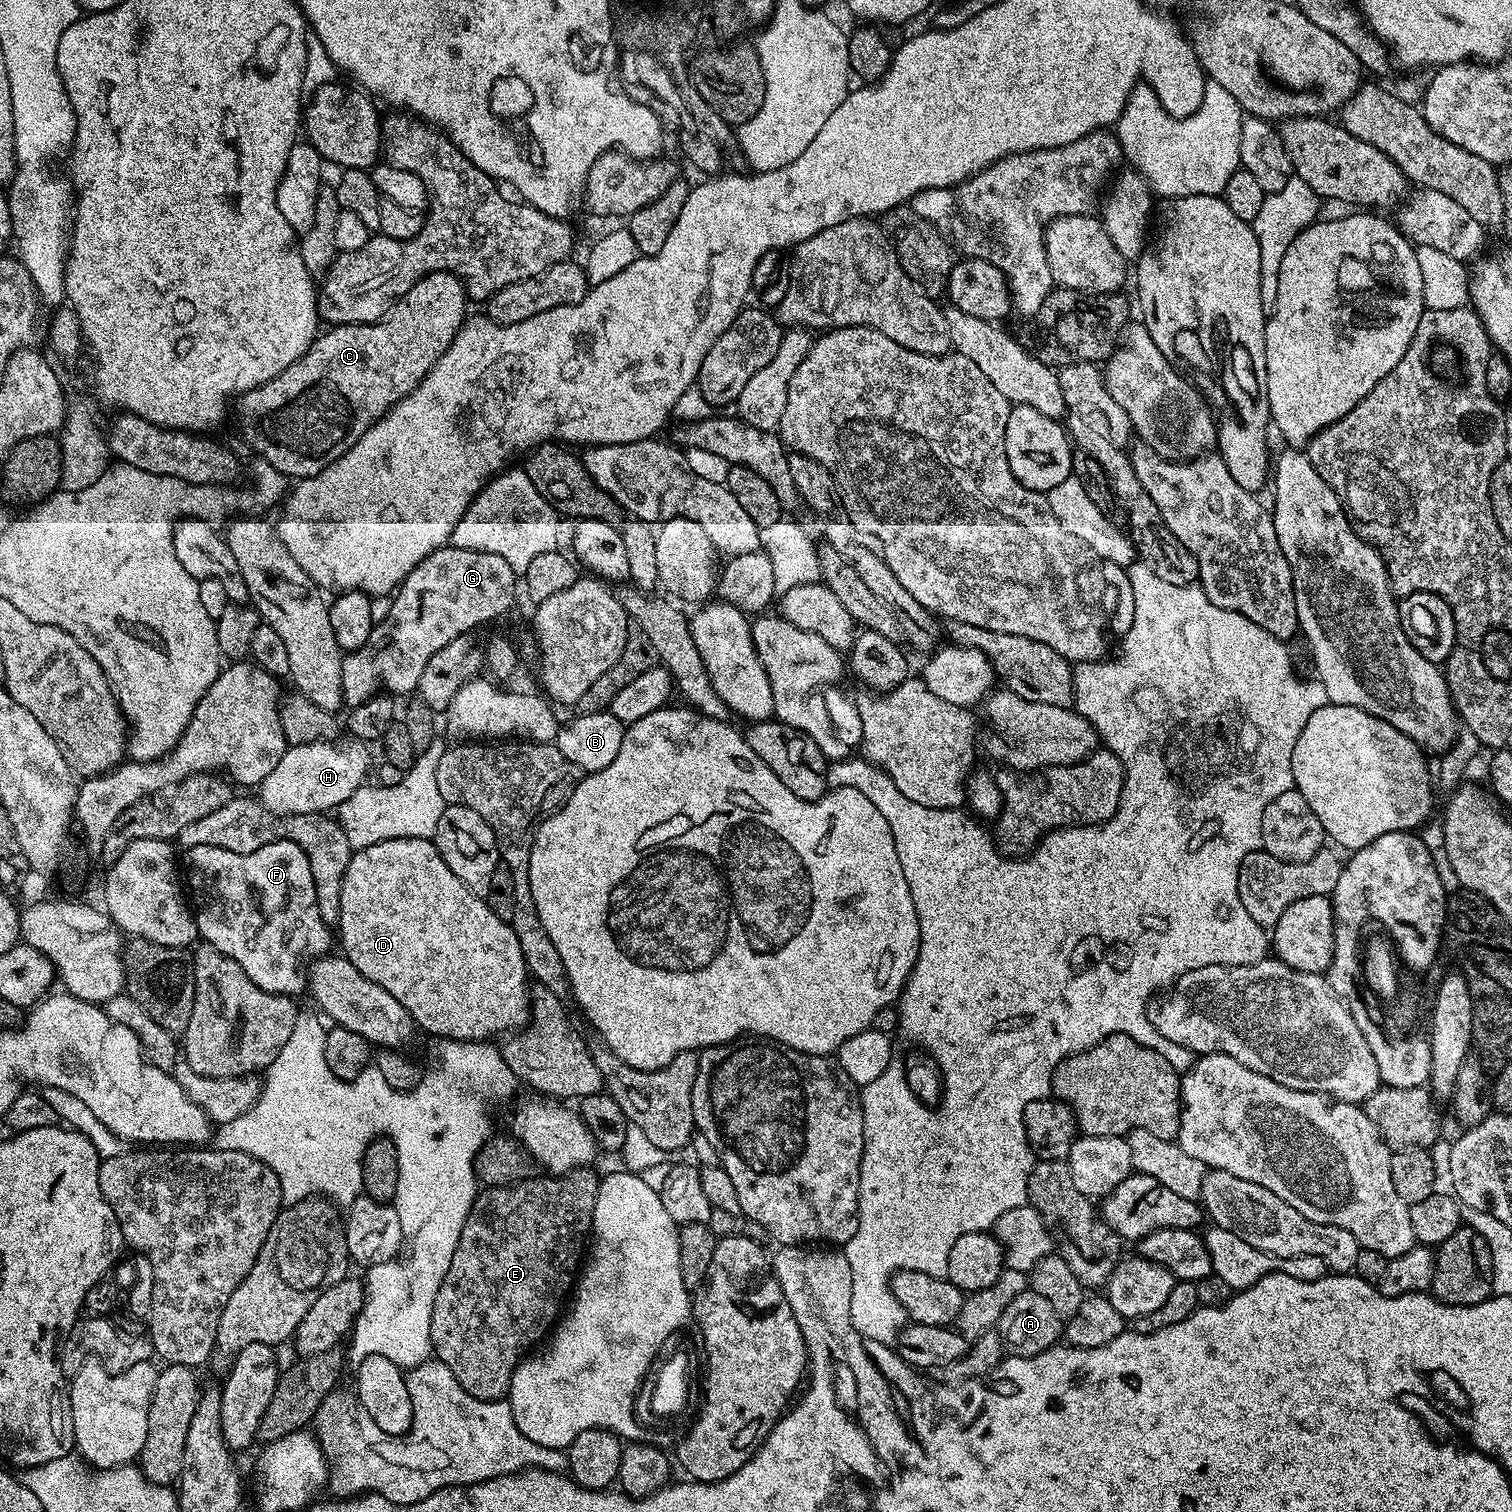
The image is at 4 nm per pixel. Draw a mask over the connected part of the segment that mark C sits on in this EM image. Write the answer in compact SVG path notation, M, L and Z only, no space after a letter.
M430 272L421 278L405 296L401 296L398 303L375 324L337 324L329 327L327 329L329 332L321 331L308 347L308 351L302 354L302 358L298 358L290 366L286 366L286 370L282 370L282 374L270 378L270 382L260 384L257 388L251 388L248 392L239 393L234 404L234 412L240 415L244 436L252 443L253 450L257 452L255 455L259 459L270 462L270 466L274 466L288 478L318 475L323 468L330 466L342 454L346 454L346 450L350 450L350 446L354 446L354 442L358 442L358 438L362 438L362 434L366 434L366 430L370 430L372 424L381 420L403 396L410 394L410 390L414 390L418 386L418 382L422 382L422 378L432 369L434 362L438 362L438 358L456 337L460 325L466 319L464 307L467 304L470 304L470 297L465 292L462 281L453 272Z

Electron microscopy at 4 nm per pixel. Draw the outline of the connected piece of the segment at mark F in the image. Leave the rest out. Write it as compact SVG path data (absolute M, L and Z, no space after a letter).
M279 840L278 842L274 842L273 844L264 844L262 846L262 850L254 850L250 854L234 854L230 850L222 850L218 846L194 846L193 848L187 849L183 853L184 856L182 856L182 864L184 867L184 864L186 867L188 867L188 876L186 872L186 888L187 891L190 893L192 891L191 899L194 901L194 915L196 917L196 931L198 933L199 939L203 941L203 943L209 944L210 946L214 946L214 950L218 950L222 954L226 954L226 958L230 958L234 962L238 962L238 966L242 966L242 970L246 970L246 974L250 978L250 982L254 982L257 984L259 988L262 990L266 990L267 992L277 992L280 996L291 996L293 998L299 997L299 992L302 993L305 991L306 988L306 972L305 969L302 967L300 968L300 959L303 958L303 956L308 956L307 958L315 958L317 956L325 955L329 951L328 948L331 946L331 944L334 944L334 932L333 929L329 926L329 924L324 921L322 918L322 914L318 914L318 898L316 897L316 891L314 890L314 874L310 874L310 862L306 858L306 854L302 850L302 846L298 846L294 842L290 842L289 840Z

